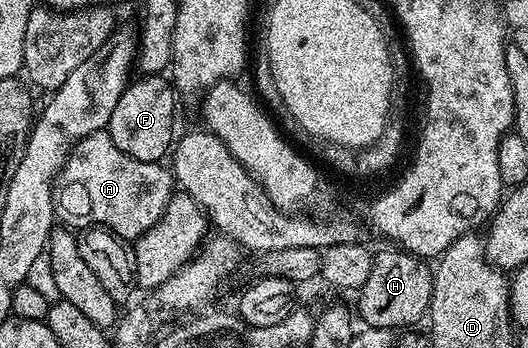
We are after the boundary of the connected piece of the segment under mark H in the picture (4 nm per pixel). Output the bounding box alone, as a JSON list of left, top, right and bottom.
[356,250,433,330]

